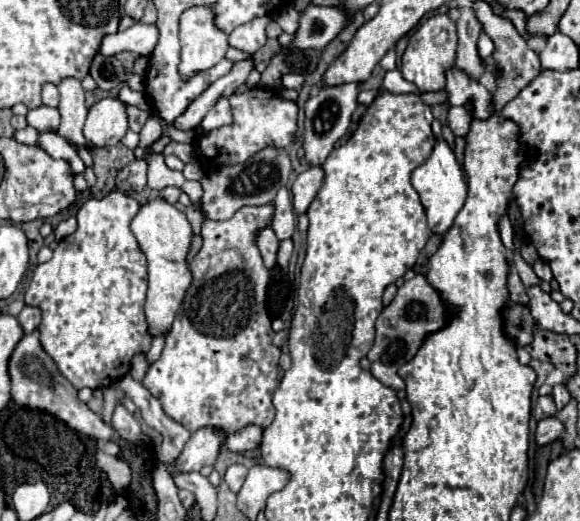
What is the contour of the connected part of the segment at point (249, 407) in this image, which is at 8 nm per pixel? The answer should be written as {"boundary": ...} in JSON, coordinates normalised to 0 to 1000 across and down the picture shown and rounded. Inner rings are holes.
{"boundary":[[[460,390],[447,397],[419,397],[391,424],[350,424],[350,470],[333,501],[326,501],[333,528],[329,551],[322,555],[305,612],[284,647],[278,685],[257,704],[253,720],[247,724],[247,739],[260,750],[264,762],[278,770],[281,789],[322,820],[329,831],[350,820],[364,820],[384,835],[409,831],[426,816],[457,823],[474,800],[467,762],[481,739],[484,674],[471,662],[474,635],[467,631],[467,612],[460,605],[453,574],[453,562],[460,566],[464,520],[453,509],[450,486],[440,470],[440,447],[447,447],[453,432],[467,428],[471,405],[474,397]]]}

